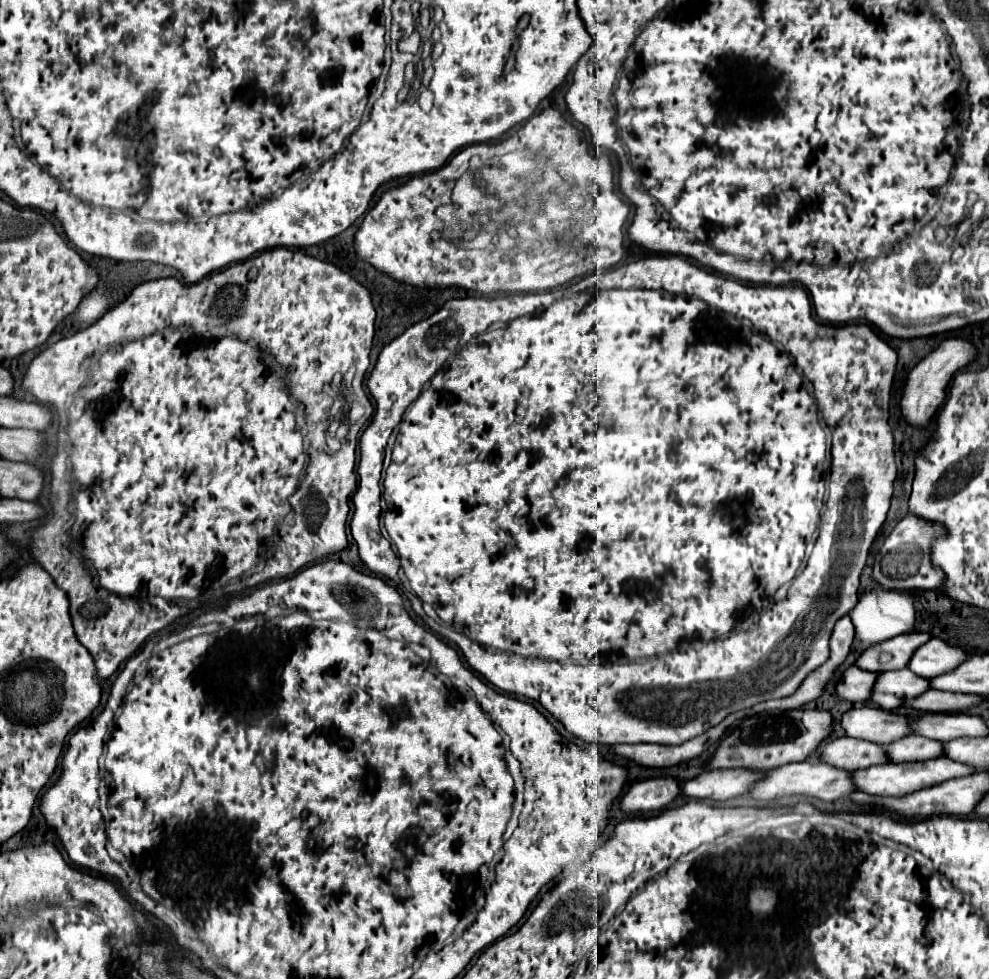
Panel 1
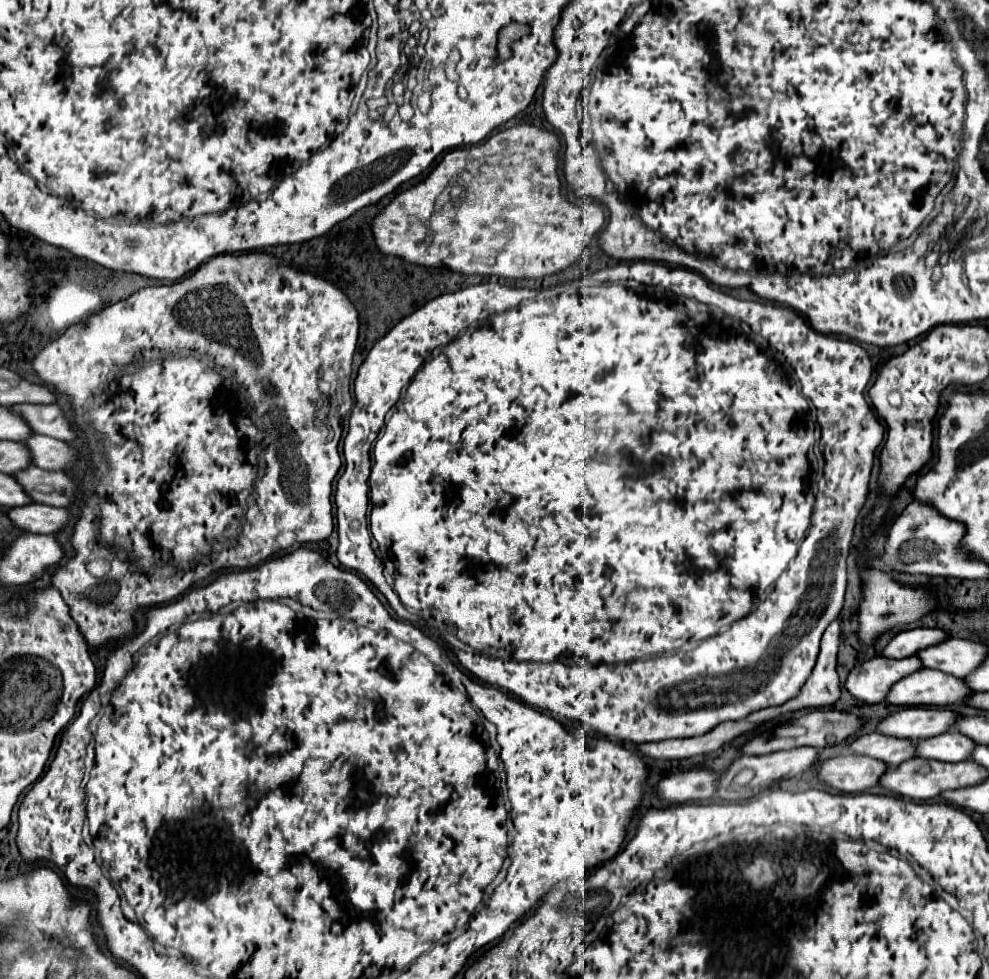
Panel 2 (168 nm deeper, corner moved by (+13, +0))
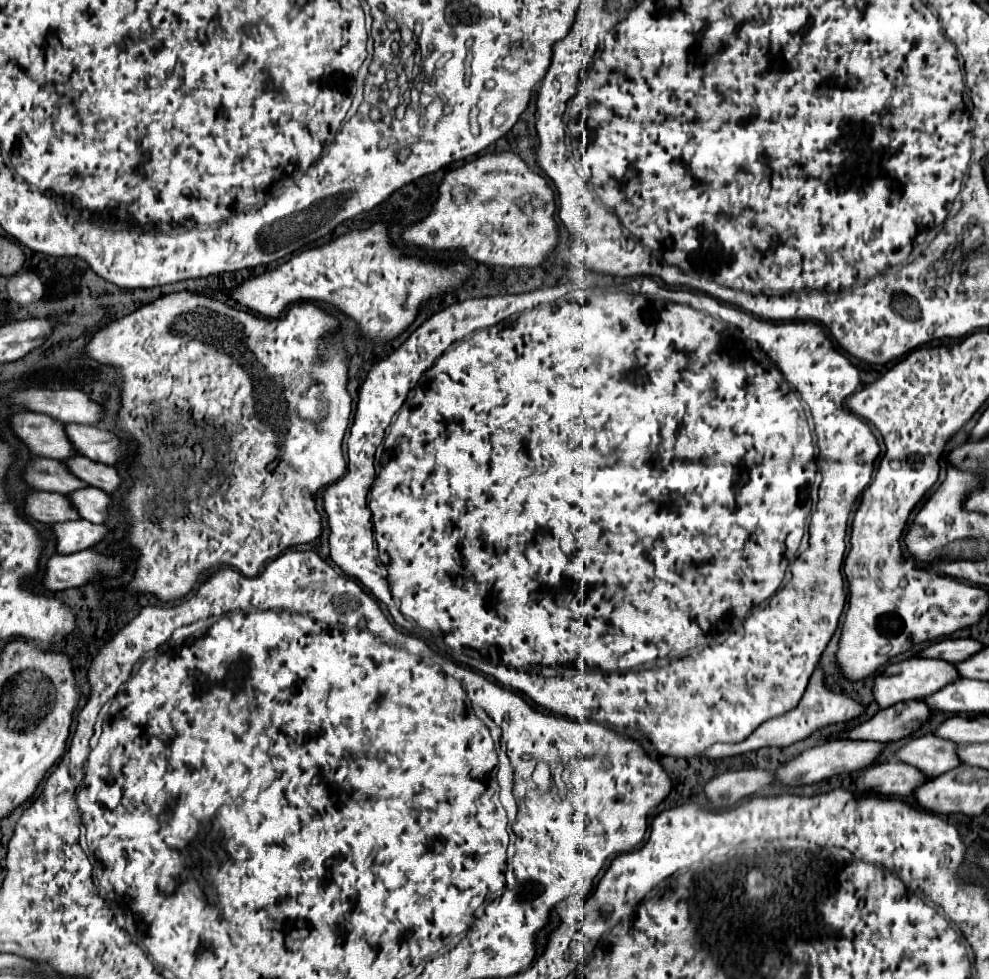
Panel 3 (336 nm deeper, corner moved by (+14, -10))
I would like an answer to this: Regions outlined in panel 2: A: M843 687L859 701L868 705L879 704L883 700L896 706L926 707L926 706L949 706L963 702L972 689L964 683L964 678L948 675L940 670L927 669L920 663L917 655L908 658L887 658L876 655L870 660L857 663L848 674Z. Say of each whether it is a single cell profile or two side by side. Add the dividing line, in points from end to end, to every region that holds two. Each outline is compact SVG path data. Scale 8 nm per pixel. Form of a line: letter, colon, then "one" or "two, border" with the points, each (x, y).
A: two, border (924, 667), (900, 678), (887, 691), (887, 699)

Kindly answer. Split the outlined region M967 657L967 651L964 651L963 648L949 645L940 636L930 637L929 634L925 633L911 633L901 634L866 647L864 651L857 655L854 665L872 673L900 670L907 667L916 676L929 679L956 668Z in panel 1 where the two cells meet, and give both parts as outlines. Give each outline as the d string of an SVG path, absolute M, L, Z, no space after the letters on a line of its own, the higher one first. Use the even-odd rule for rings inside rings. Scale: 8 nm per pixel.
M901 634L873 646L866 647L856 657L854 665L866 672L879 673L900 670L908 662L919 646L930 640L929 634Z
M940 636L931 637L912 653L907 668L916 676L929 679L956 668L967 657L963 648L949 645Z

